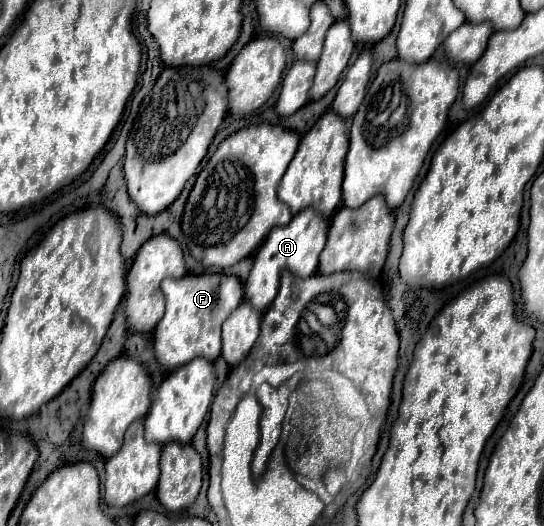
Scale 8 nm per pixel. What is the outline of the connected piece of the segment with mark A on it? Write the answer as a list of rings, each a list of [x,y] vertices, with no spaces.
[[[306,207],[300,213],[296,213],[288,227],[274,227],[254,257],[254,267],[244,287],[248,301],[254,307],[260,307],[260,311],[266,311],[278,293],[278,279],[284,269],[300,275],[302,279],[314,275],[318,269],[318,257],[328,239],[328,229],[330,221],[316,213],[312,207]]]

